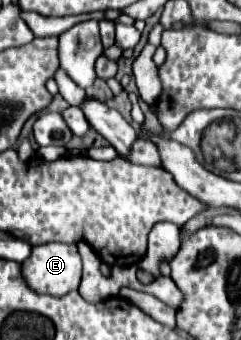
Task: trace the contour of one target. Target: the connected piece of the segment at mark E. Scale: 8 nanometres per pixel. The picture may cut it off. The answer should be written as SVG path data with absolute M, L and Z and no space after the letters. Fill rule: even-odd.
M45 243L33 247L29 259L21 263L23 277L37 293L65 295L81 283L81 255L77 245Z

